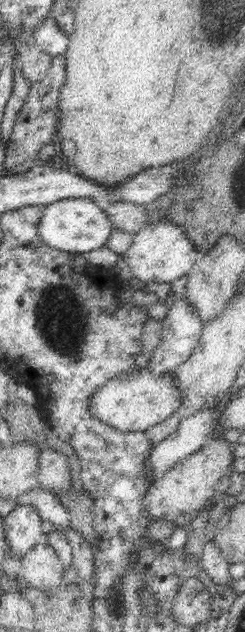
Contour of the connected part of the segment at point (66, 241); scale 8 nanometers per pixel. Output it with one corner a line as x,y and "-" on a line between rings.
63,199
41,208
43,212
37,227
39,238
46,245
78,255
94,249
105,250
104,245
113,232
112,222
105,210
92,199

